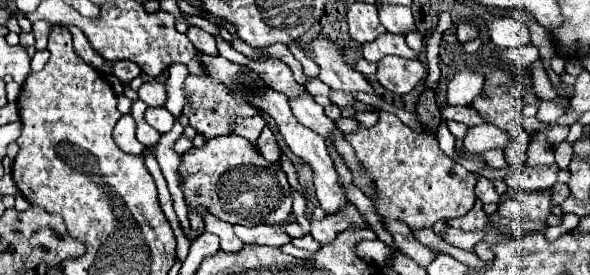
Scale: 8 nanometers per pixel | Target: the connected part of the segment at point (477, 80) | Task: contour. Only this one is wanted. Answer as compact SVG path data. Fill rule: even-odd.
M458 71L446 83L446 103L448 105L470 105L484 87L484 75L476 71Z

